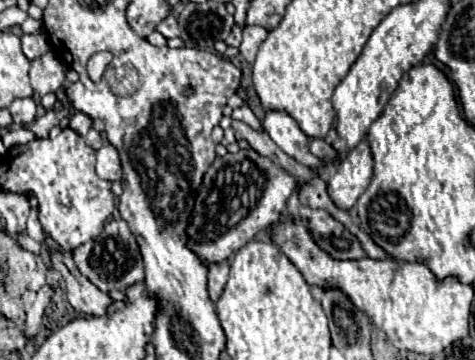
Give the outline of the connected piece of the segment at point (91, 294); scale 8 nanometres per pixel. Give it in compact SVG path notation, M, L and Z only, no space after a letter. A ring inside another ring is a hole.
M50 250L52 268L58 270L66 280L68 302L74 306L76 312L86 316L102 316L106 314L110 302L114 302L108 294L102 294L86 276L80 274L72 256L60 250Z

